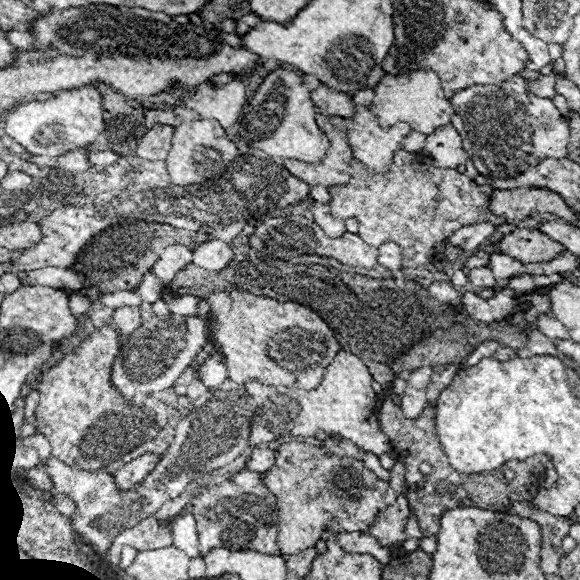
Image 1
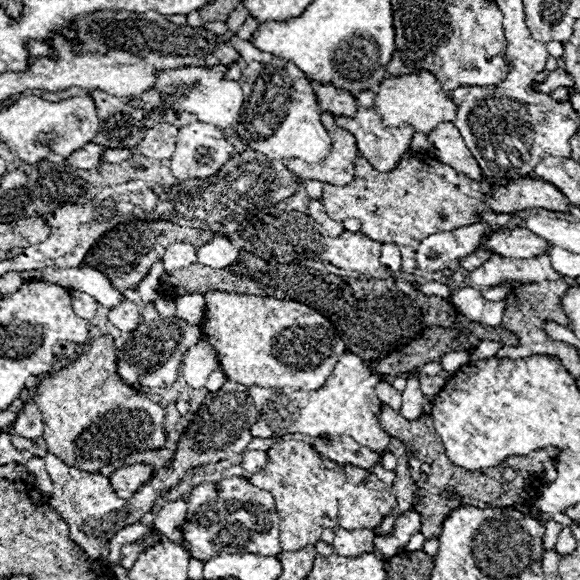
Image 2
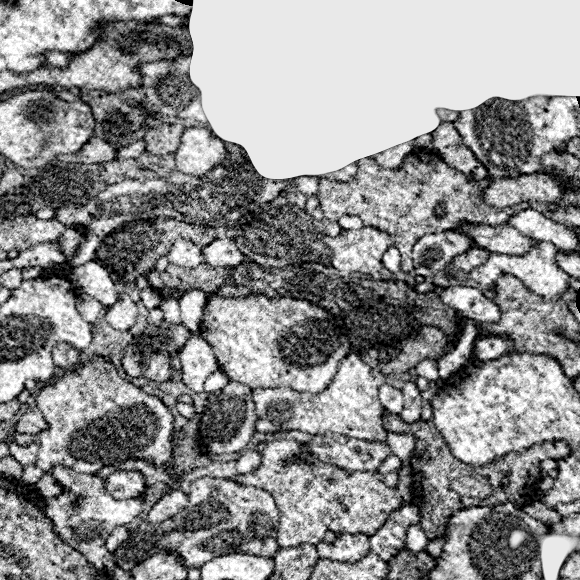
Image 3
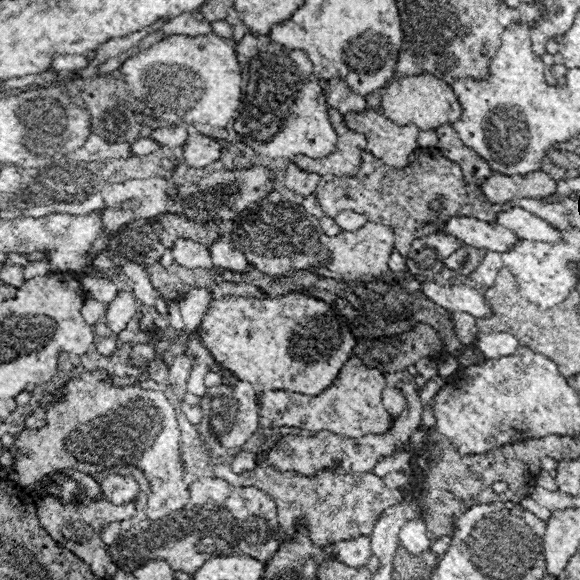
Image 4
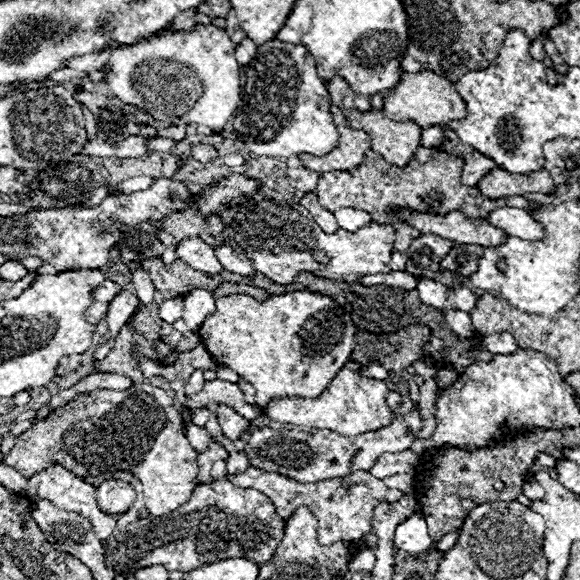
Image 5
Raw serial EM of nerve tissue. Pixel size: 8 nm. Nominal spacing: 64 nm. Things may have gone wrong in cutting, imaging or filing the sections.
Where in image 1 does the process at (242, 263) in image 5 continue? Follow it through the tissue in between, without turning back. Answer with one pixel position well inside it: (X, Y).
(213, 256)

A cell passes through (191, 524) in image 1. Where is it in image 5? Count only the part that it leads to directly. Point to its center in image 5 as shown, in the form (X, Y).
(140, 431)

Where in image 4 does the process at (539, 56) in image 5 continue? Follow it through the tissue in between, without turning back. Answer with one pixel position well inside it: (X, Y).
(564, 6)

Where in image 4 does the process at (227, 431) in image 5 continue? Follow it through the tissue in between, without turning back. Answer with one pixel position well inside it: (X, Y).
(234, 420)

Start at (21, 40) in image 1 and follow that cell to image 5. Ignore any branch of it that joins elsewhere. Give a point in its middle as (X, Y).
(185, 78)

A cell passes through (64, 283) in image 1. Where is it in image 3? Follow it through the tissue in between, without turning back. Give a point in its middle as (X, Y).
(93, 280)

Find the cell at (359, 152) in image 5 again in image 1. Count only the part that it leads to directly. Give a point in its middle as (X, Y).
(335, 170)

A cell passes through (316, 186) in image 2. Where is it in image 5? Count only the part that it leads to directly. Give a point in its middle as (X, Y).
(304, 182)

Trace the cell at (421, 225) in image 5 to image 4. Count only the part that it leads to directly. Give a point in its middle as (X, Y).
(493, 238)

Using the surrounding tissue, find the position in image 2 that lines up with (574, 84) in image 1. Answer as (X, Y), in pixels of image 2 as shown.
(574, 84)

